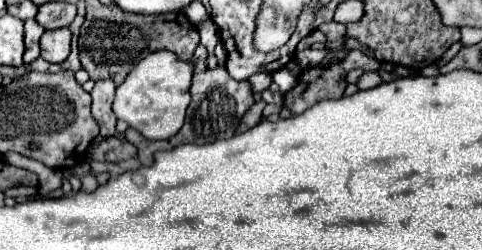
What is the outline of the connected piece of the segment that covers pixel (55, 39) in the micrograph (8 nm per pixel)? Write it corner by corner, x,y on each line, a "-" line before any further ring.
58,29
58,31
46,31
40,39
42,47
42,59
48,63
62,63
70,55
70,29

